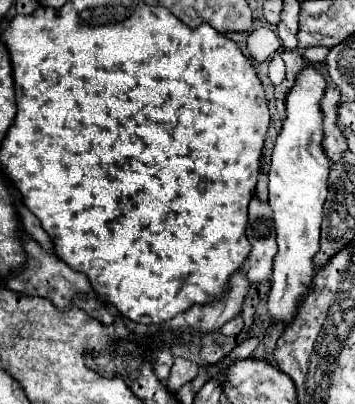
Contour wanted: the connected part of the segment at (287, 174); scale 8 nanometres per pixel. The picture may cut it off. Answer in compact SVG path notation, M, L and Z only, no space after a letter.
M307 62L305 68L295 78L295 88L289 92L285 102L285 120L281 126L281 132L273 146L271 156L271 168L269 168L269 206L273 210L275 230L277 230L277 244L279 252L273 258L273 278L271 278L271 292L269 292L269 316L273 322L289 324L293 320L293 312L297 308L297 300L307 292L315 268L313 268L313 254L319 250L319 232L321 232L321 218L323 218L323 204L329 190L329 168L333 166L331 158L325 154L323 148L323 112L321 112L321 100L327 90L327 78L317 64Z

